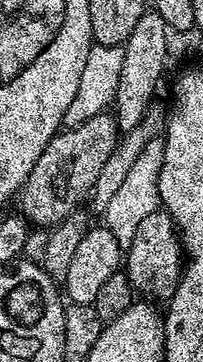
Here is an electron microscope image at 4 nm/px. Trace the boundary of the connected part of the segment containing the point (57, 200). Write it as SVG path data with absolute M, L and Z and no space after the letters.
M112 112L92 114L89 118L82 119L77 126L70 126L61 129L50 140L50 144L46 144L42 156L38 156L38 164L30 168L30 176L19 191L19 213L33 227L51 228L76 211L83 203L80 201L83 198L85 201L91 195L94 180L98 180L98 172L102 172L102 167L106 160L110 160L122 137L120 123Z

